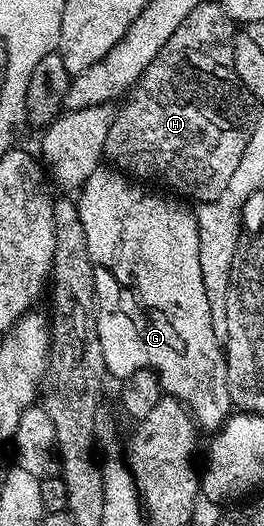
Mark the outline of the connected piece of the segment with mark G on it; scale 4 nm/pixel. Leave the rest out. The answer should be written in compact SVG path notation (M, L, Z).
M100 165L87 177L79 188L76 196L79 221L83 225L83 233L87 233L87 253L91 253L91 265L95 277L95 293L97 294L97 328L99 329L99 345L103 345L103 361L106 372L110 376L124 377L136 371L154 371L157 380L161 382L161 390L173 399L179 400L189 409L194 423L202 432L215 433L222 427L234 410L233 402L227 389L227 361L223 340L215 337L215 325L211 325L211 304L207 301L207 289L203 289L203 271L199 269L199 229L197 216L192 210L184 207L184 202L176 198L164 199L156 190L144 191L140 182L134 181L130 176L114 169L109 165Z

